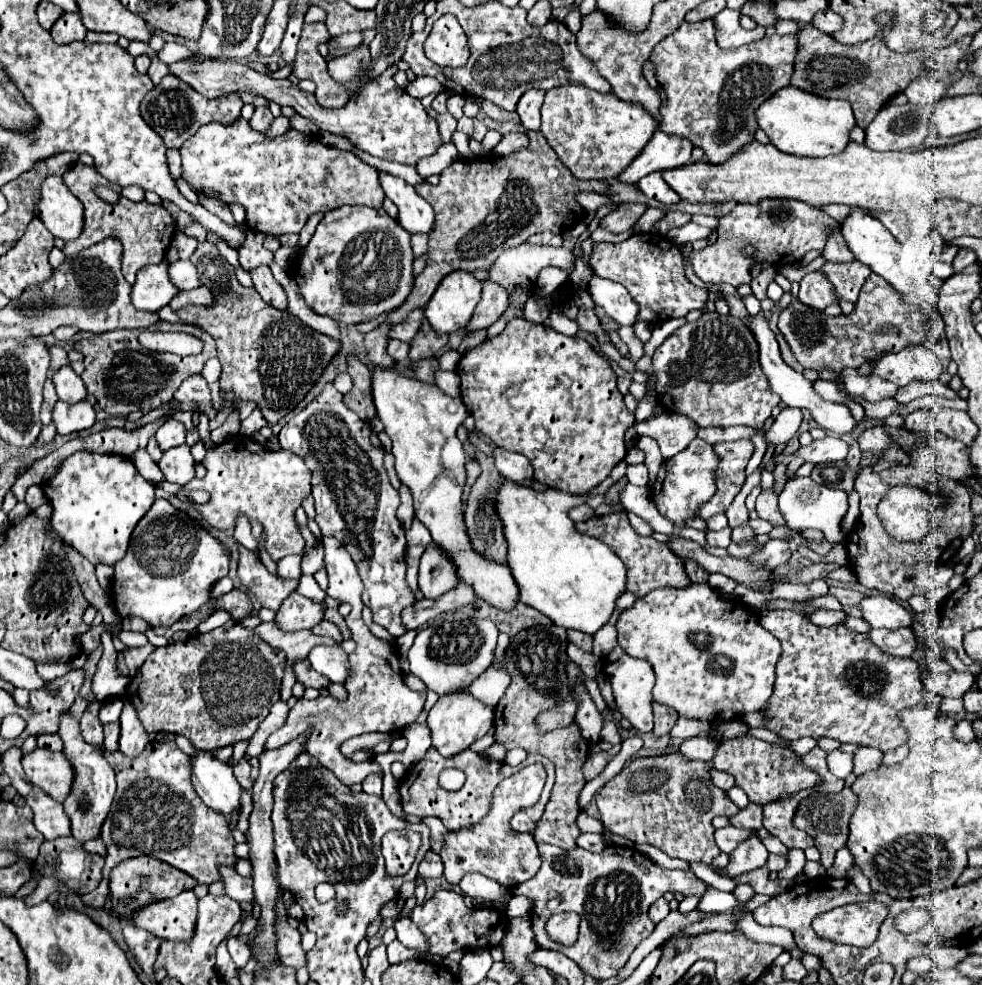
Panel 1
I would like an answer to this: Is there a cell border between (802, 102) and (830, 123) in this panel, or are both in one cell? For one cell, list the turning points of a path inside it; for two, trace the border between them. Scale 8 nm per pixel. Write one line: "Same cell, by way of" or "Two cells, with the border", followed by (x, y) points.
Same cell, by way of (814, 113)

